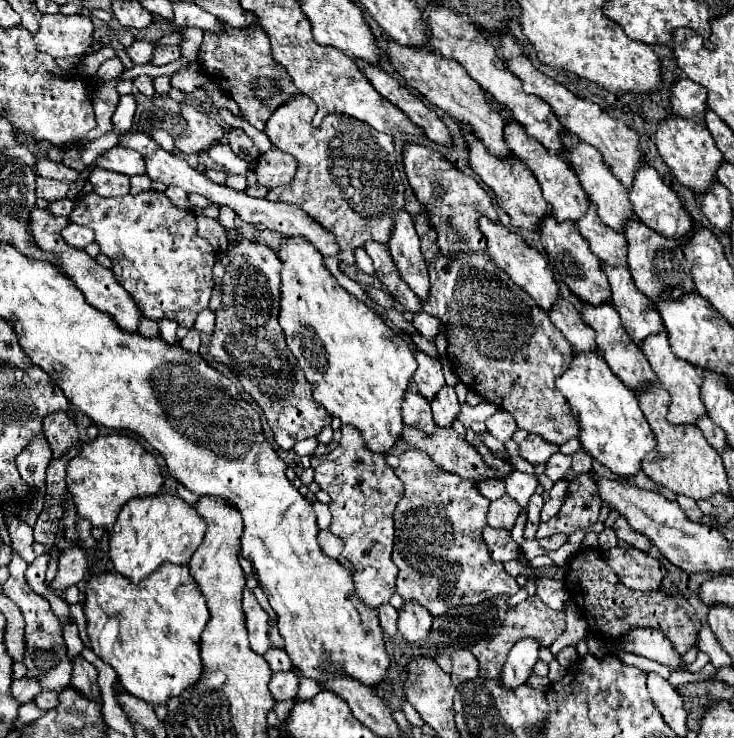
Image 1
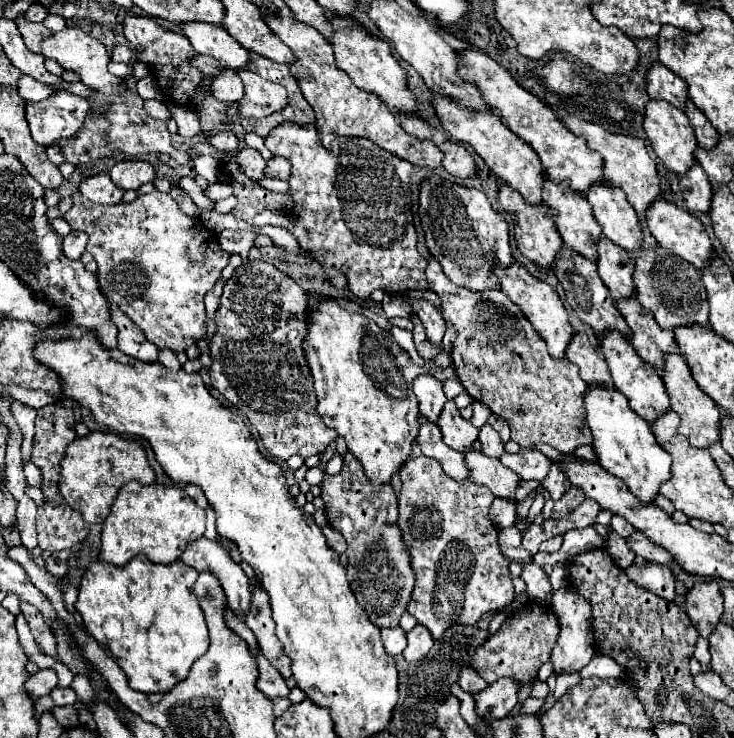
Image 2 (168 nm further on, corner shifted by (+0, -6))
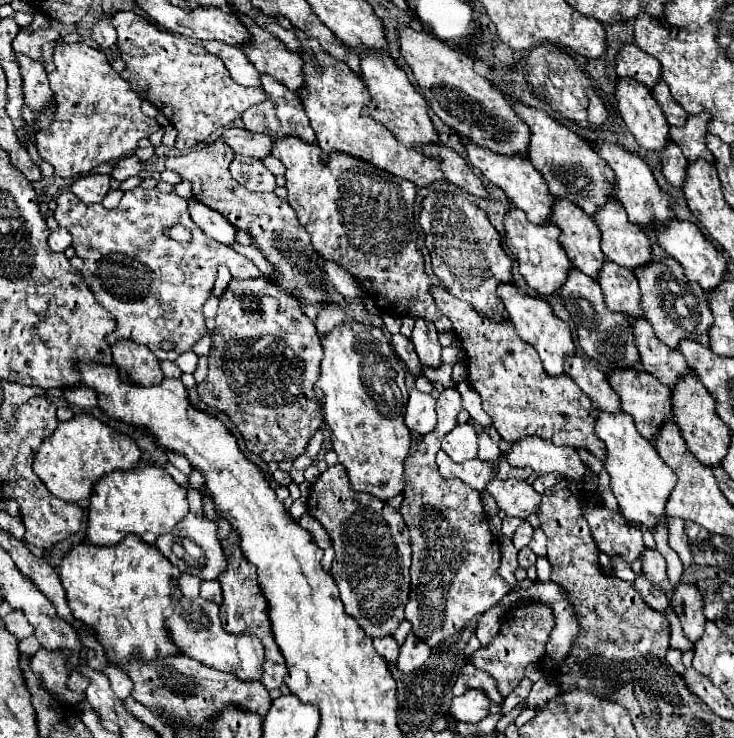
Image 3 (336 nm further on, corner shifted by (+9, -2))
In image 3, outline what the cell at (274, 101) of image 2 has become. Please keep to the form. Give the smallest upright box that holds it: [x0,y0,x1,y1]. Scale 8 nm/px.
[112,12,268,152]

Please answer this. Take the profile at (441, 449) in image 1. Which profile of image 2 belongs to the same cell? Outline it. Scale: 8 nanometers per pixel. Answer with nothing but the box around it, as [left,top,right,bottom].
[465,450,519,498]

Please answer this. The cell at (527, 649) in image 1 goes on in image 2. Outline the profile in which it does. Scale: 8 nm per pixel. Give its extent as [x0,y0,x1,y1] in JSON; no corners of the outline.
[475,678,521,718]

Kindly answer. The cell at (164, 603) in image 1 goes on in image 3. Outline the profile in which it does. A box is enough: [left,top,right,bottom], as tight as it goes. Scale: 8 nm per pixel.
[58,536,180,664]

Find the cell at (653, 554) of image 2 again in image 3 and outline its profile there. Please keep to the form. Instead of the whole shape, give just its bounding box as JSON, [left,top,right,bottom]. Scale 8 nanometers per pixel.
[640,550,666,584]

